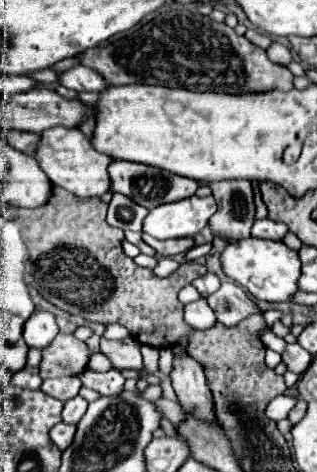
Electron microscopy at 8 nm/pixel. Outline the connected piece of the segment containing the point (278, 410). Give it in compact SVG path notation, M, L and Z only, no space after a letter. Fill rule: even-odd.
M278 395L278 397L274 397L274 399L268 403L265 413L268 419L278 422L280 419L286 419L286 415L288 415L288 411L294 407L294 403L296 403L294 397Z

